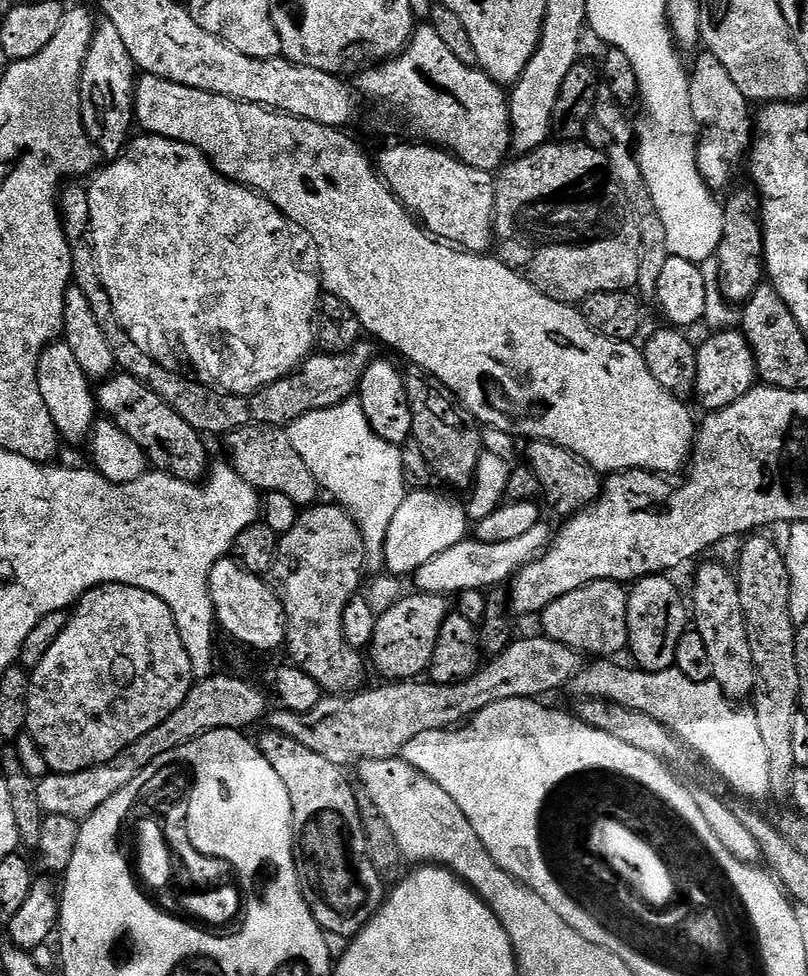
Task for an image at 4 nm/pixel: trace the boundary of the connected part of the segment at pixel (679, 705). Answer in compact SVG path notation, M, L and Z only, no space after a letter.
M600 658L592 663L596 664L590 665L589 668L588 665L581 667L580 673L571 682L571 691L576 691L577 697L589 700L609 700L618 706L626 706L630 710L650 714L650 718L658 718L671 732L676 733L685 748L695 755L697 752L730 787L737 788L748 796L765 795L767 797L771 793L770 757L766 755L766 745L762 743L762 730L758 730L756 713L751 707L737 706L729 700L715 680L710 679L701 684L695 684L674 666L661 672L645 672L633 670L631 667L630 669L619 668L618 665L612 664L616 662L608 658Z

